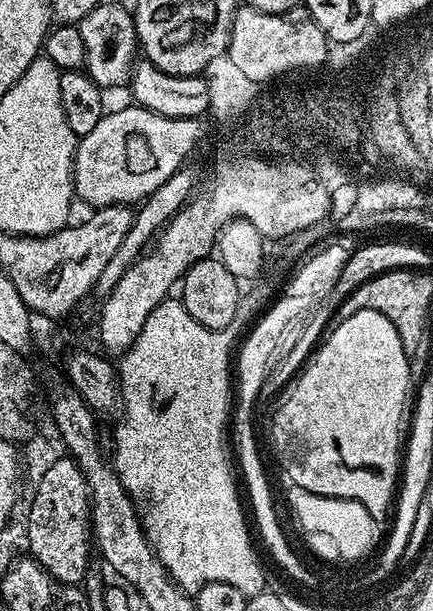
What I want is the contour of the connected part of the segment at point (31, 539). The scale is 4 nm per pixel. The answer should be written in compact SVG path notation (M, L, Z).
M60 457L56 462L50 466L48 473L44 473L42 478L37 480L34 491L34 500L30 503L30 512L26 515L26 543L30 546L29 554L42 566L43 571L47 571L52 578L58 580L60 583L68 583L71 585L78 585L86 578L90 565L90 549L92 553L92 522L90 520L90 487L86 484L86 475L78 468L78 464L69 457Z

